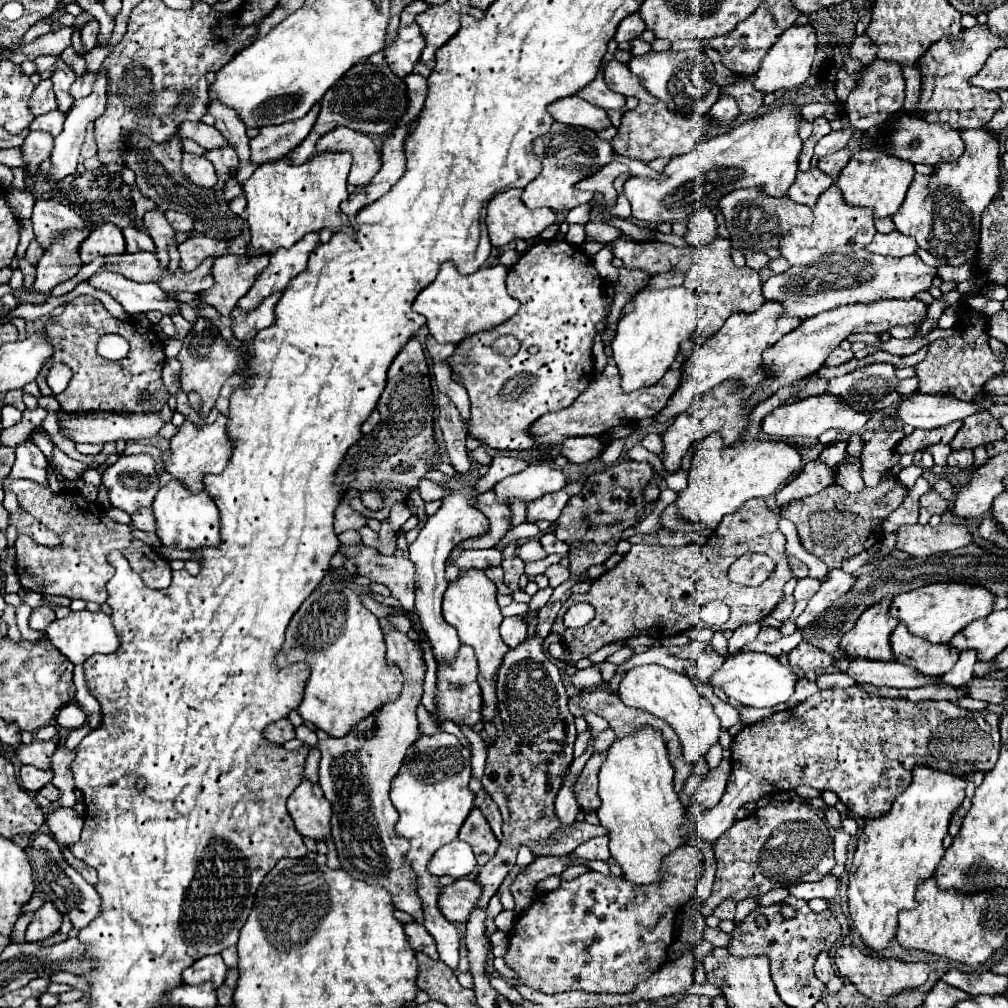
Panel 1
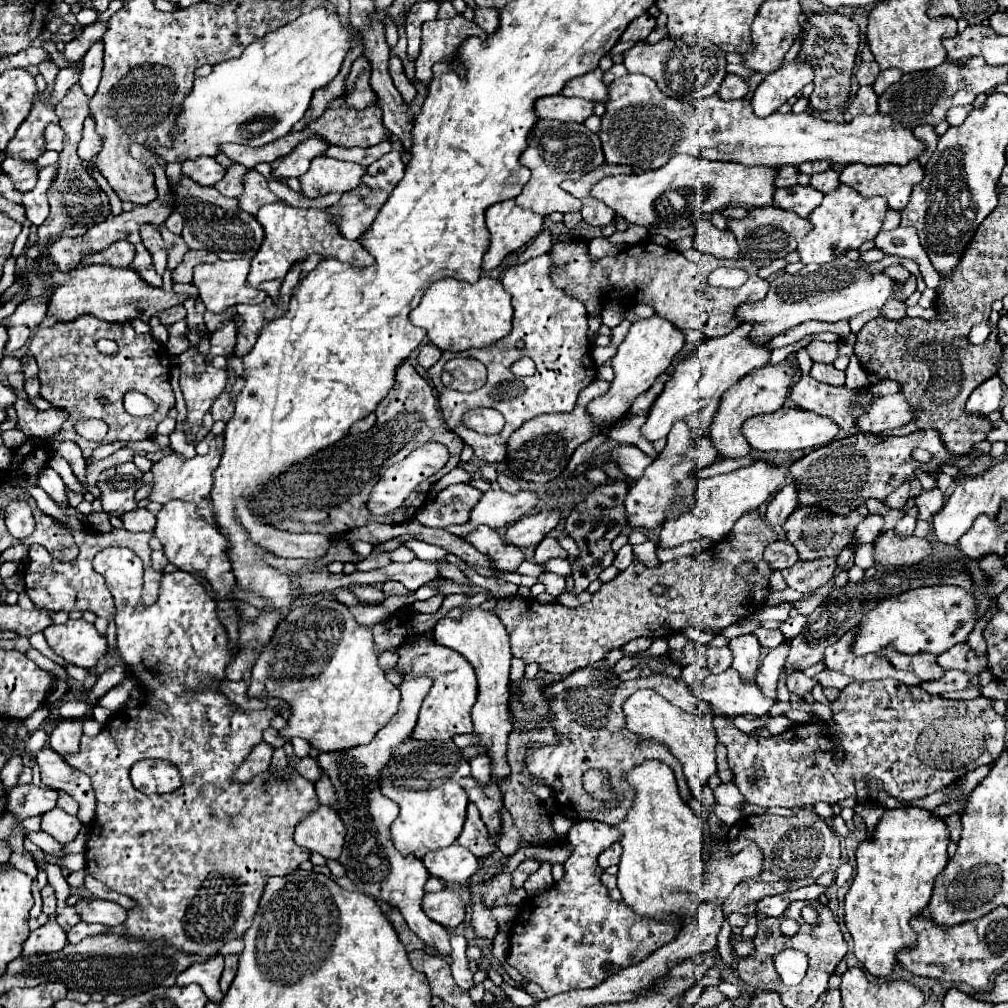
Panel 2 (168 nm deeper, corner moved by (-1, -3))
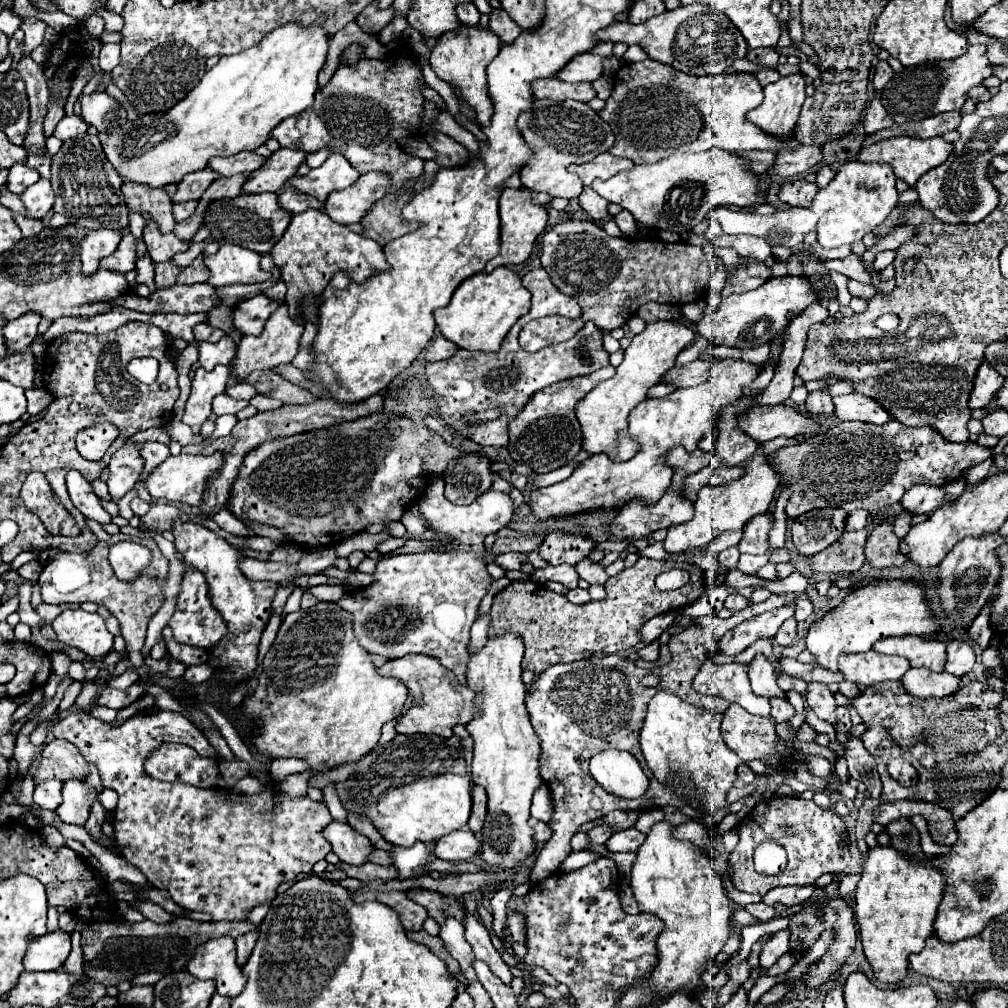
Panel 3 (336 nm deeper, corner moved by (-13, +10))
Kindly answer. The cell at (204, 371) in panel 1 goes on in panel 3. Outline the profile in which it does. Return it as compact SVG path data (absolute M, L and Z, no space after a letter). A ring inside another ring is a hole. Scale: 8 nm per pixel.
M216 366L212 372L206 372L206 370L194 372L192 392L186 402L184 416L182 416L182 422L188 424L194 430L194 434L198 434L202 422L210 418L212 398L226 390L228 378L230 378L228 366Z

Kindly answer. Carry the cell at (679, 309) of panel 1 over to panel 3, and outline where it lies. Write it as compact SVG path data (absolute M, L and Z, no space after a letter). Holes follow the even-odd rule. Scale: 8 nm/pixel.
M668 320L648 324L644 332L636 334L632 344L624 350L624 360L616 368L616 374L590 390L576 406L576 416L582 428L582 450L586 450L588 454L608 454L612 456L612 460L630 460L640 450L640 444L636 444L636 440L628 436L630 412L642 400L646 400L648 390L664 378L664 372L674 366L676 356L686 346L690 346L692 340L692 330Z

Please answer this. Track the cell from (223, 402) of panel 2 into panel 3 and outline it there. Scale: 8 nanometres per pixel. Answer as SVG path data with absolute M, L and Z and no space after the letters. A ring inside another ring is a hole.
M220 394L220 396L216 396L216 400L212 402L212 410L214 410L216 416L220 416L220 414L236 414L236 412L240 412L240 410L246 408L246 406L248 406L248 402L244 402L244 400L234 400L234 398L230 398L228 394Z

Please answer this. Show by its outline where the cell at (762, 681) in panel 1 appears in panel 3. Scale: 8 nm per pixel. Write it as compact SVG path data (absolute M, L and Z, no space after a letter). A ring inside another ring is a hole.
M706 658L700 672L692 680L692 688L698 694L720 696L728 702L736 702L754 716L770 716L770 700L752 692L746 668L742 664L716 664L712 658Z

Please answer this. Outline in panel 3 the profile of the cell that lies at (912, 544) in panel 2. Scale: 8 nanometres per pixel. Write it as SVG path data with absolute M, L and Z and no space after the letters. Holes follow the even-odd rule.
M890 522L878 524L864 544L864 556L872 568L902 566L906 562L906 556L900 552L900 542L902 540L894 534Z

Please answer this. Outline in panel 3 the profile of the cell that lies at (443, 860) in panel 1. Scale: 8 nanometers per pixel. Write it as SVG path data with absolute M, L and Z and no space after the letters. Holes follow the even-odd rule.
M456 830L452 834L442 836L436 842L434 854L440 860L460 862L460 860L470 860L474 854L478 854L480 846L482 846L480 840L470 830Z

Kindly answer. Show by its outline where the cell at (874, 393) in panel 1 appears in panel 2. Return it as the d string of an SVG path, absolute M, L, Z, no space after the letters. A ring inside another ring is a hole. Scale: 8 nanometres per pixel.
M805 347L796 356L800 367L800 381L790 391L790 399L800 409L830 417L844 431L856 431L856 413L860 413L860 409L852 409L852 389L848 389L846 385L834 387L812 379L809 371L813 361Z

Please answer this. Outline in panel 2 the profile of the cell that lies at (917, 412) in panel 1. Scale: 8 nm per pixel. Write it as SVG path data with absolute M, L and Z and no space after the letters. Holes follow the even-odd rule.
M902 393L876 399L866 413L858 419L858 429L864 433L882 433L888 429L904 427L916 419L914 409L908 405L908 399Z

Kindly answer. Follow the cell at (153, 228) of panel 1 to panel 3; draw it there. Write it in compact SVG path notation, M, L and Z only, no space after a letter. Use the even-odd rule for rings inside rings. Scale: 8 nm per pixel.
M152 220L146 224L142 240L148 248L148 254L150 254L152 262L166 262L174 254L186 252L186 248L188 248L188 244L180 242L174 234L160 234L158 226Z

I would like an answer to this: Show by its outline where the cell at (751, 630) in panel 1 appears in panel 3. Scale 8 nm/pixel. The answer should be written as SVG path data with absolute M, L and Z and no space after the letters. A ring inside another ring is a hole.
M756 654L756 658L750 664L750 672L748 672L752 690L756 692L756 696L764 696L764 698L776 698L776 696L786 696L778 684L776 684L776 674L772 664L768 662L768 658L764 654Z

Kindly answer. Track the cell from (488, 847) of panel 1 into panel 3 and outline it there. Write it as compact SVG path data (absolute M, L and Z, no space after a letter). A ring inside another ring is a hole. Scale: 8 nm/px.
M480 786L472 788L472 814L468 820L468 826L472 832L480 832L486 818L486 792Z

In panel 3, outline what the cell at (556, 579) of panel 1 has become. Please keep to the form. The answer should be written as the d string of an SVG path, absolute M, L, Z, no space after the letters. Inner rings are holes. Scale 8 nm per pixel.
M568 564L546 566L542 570L536 570L532 580L538 582L538 584L554 580L554 582L560 582L562 586L566 586L566 588L576 588L578 586L578 572L574 570L574 566L568 566Z

